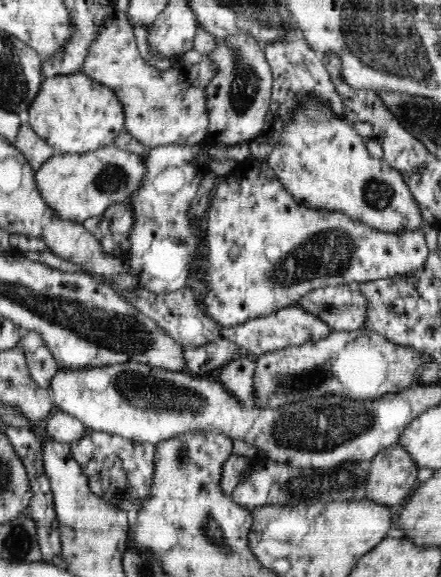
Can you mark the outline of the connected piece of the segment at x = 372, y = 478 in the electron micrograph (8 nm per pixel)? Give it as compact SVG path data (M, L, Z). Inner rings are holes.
M399 443L377 453L367 470L365 497L377 505L399 505L413 491L419 468Z

